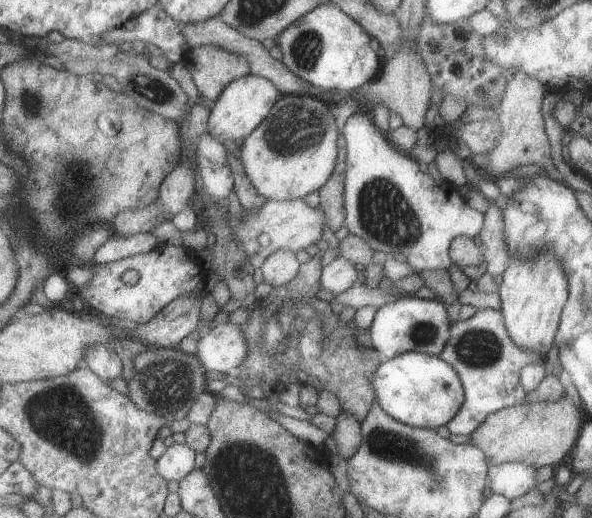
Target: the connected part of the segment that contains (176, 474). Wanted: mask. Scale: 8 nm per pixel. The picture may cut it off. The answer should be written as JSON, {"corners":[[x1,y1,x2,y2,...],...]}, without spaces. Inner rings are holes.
{"corners":[[175,443,168,447,166,453,158,460,158,470,168,482,175,480,180,483,196,470,196,453,186,443]]}

